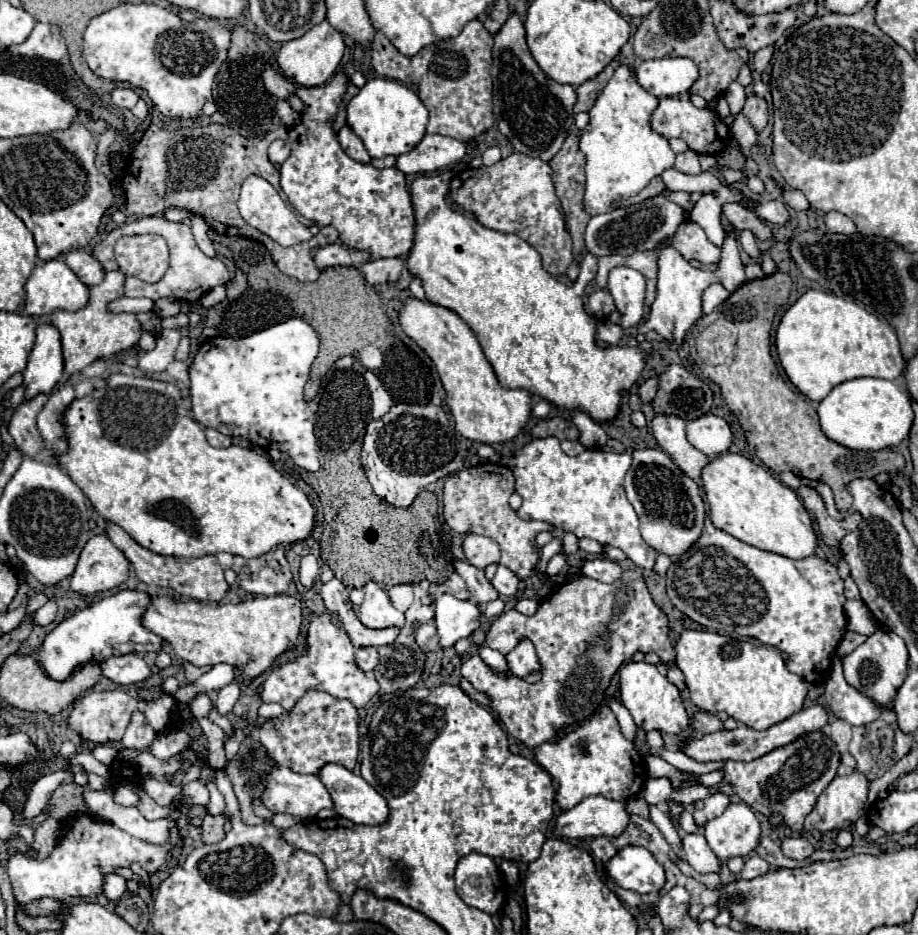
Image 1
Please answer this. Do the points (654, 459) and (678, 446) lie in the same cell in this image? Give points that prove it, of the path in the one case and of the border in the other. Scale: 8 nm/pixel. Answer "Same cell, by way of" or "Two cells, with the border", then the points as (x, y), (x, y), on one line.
Two cells, with the border (656, 445), (671, 456), (671, 459), (674, 460), (678, 468), (686, 476), (694, 480), (698, 485), (702, 500), (706, 502)

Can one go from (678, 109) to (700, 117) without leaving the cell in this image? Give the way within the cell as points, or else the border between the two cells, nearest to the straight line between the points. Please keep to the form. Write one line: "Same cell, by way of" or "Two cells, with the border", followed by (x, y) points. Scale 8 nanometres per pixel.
Same cell, by way of (698, 115)

